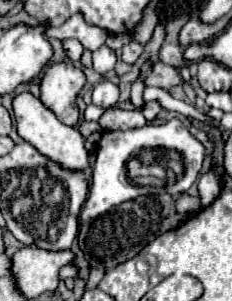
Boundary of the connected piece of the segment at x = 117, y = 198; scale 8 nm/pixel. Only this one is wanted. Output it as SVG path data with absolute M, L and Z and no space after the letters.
M172 118L170 122L156 126L156 124L146 124L142 128L134 128L134 130L126 130L126 132L104 132L98 148L96 148L96 164L92 170L92 182L90 182L90 192L88 198L84 202L82 208L82 222L86 220L94 220L96 216L108 212L112 206L122 204L124 200L132 200L140 195L146 195L146 187L132 184L128 178L128 168L126 168L126 160L136 154L138 150L148 150L148 148L166 148L166 150L176 150L182 156L182 164L184 164L184 176L178 178L174 182L174 186L168 186L168 192L172 196L188 192L188 188L196 182L200 168L202 168L202 160L204 160L204 146L186 130L186 126L178 120Z

